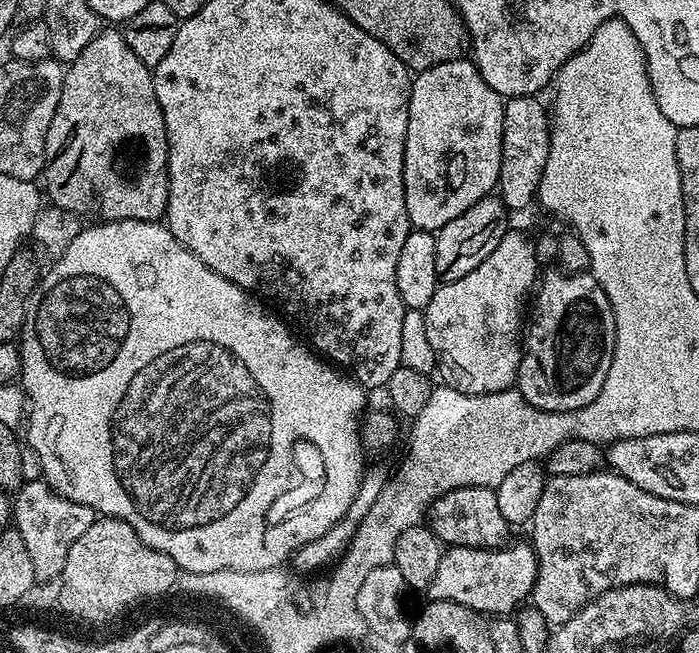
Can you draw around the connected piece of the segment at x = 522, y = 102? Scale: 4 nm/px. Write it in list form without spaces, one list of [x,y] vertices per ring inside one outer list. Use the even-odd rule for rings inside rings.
[[[513,96],[504,100],[502,166],[498,195],[504,207],[513,213],[534,204],[536,191],[542,182],[542,170],[546,170],[546,158],[550,154],[552,145],[550,112],[538,101],[536,96]]]

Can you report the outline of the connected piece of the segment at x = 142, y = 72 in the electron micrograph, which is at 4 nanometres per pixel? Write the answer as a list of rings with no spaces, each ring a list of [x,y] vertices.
[[[102,30],[92,39],[90,46],[78,54],[67,65],[64,74],[64,85],[61,86],[61,97],[58,98],[57,109],[50,122],[50,130],[46,134],[46,146],[44,147],[44,171],[42,173],[43,191],[53,205],[57,208],[70,210],[75,216],[87,218],[92,222],[106,220],[154,220],[159,221],[168,211],[168,139],[166,138],[166,122],[162,118],[162,106],[154,94],[154,82],[152,81],[153,69],[147,68],[142,62],[138,62],[130,46],[126,46],[126,38],[123,31],[108,32]]]

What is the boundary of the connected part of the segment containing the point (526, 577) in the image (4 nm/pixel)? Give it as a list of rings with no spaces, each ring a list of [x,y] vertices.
[[[512,542],[503,548],[452,546],[445,551],[442,562],[438,562],[438,570],[434,578],[430,578],[426,596],[428,600],[458,602],[492,618],[507,616],[515,613],[531,597],[537,570],[536,551],[528,542]]]

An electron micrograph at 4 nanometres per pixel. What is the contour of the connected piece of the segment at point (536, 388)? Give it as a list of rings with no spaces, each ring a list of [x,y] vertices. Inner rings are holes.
[[[553,270],[539,277],[538,287],[534,292],[536,305],[531,305],[530,319],[526,324],[526,335],[522,340],[520,369],[516,375],[515,387],[524,395],[530,406],[547,412],[565,412],[578,410],[602,390],[610,362],[614,354],[616,341],[616,323],[612,313],[612,304],[606,298],[602,286],[588,272],[561,272]]]

